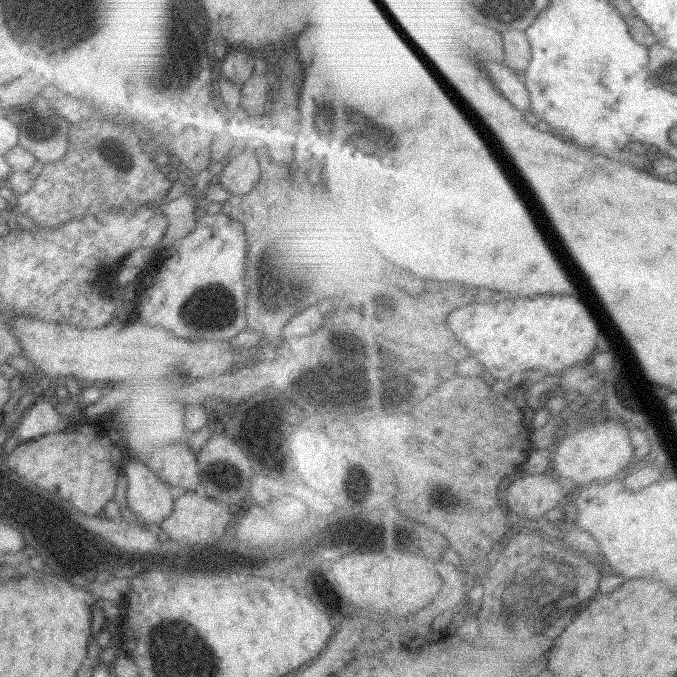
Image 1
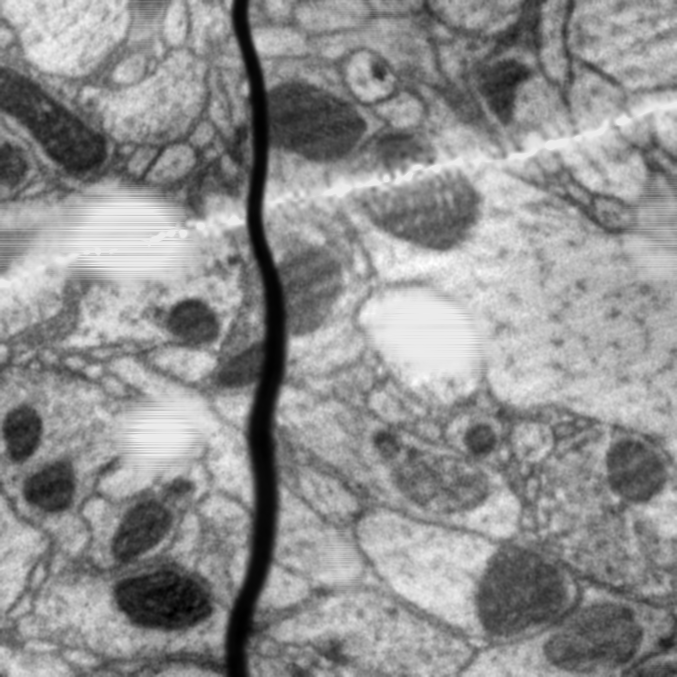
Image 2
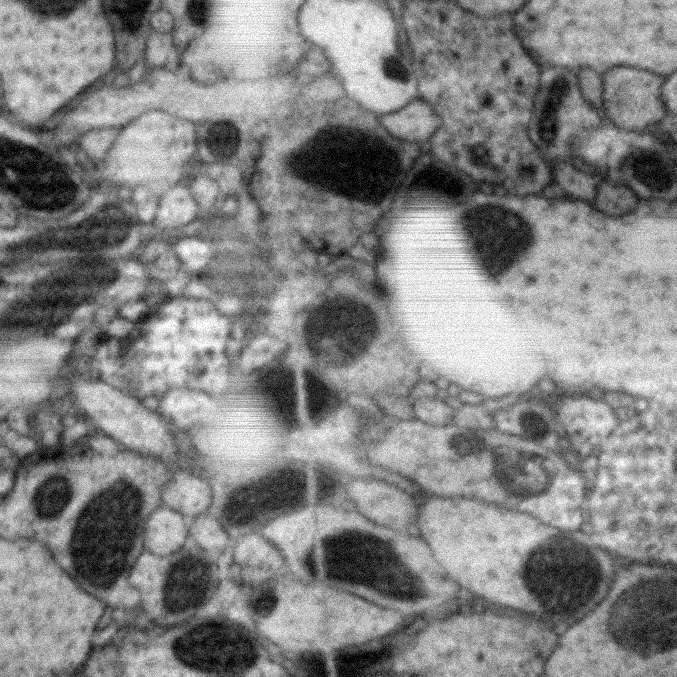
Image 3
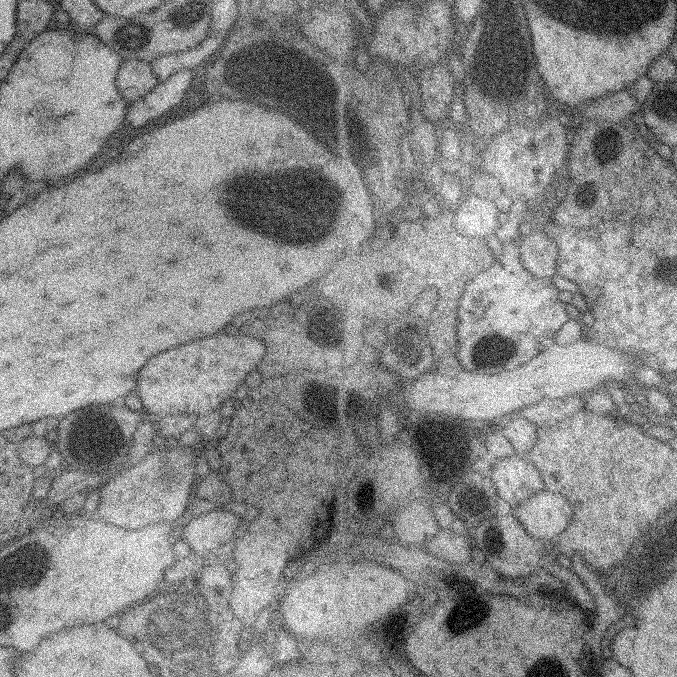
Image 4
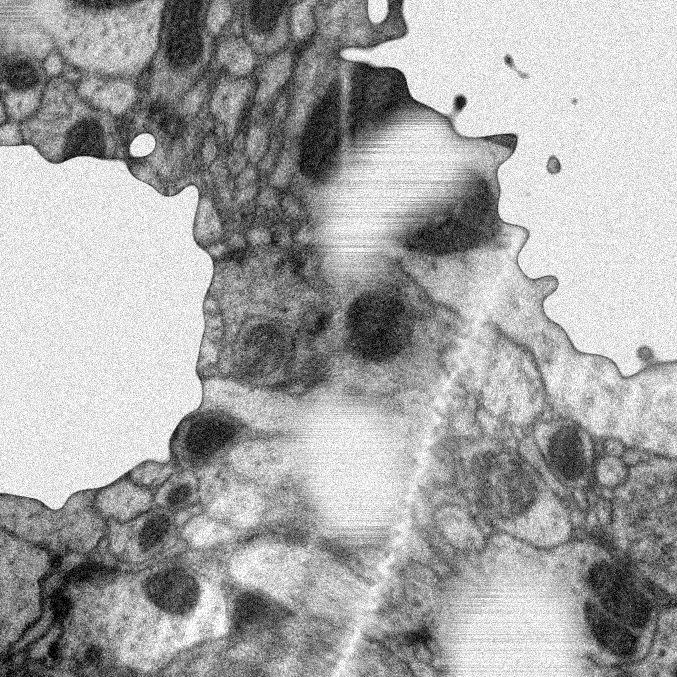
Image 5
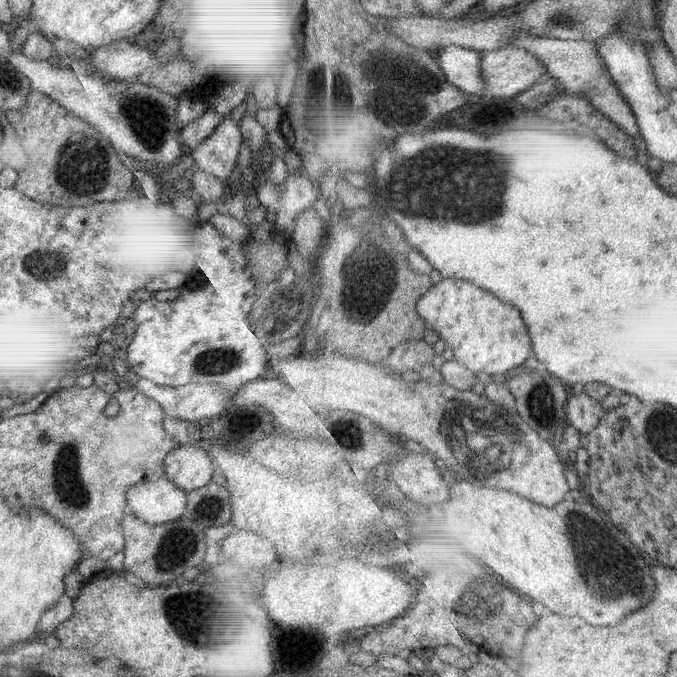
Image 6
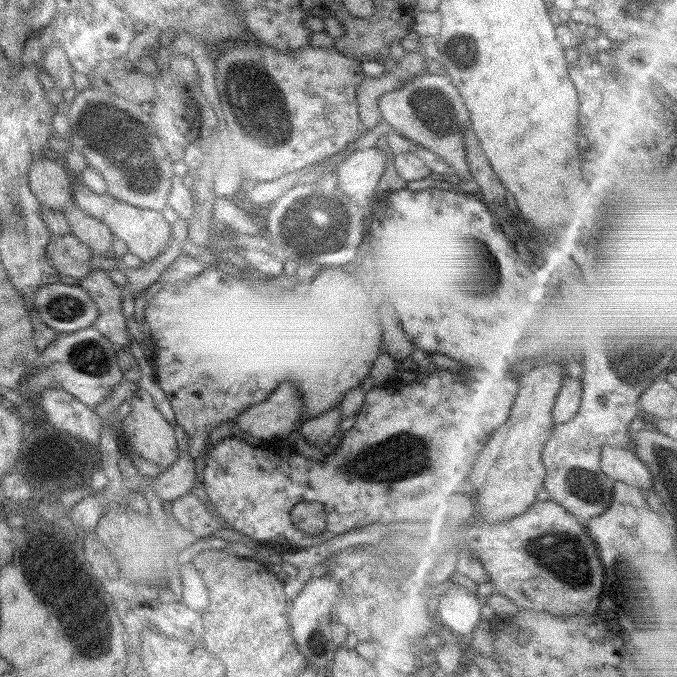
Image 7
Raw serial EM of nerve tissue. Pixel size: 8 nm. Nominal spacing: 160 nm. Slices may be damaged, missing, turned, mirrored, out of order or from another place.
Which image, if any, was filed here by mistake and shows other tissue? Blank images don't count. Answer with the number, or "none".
7

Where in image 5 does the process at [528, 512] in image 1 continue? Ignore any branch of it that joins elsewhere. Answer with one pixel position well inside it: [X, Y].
[456, 526]

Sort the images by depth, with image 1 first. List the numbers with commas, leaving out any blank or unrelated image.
1, 4, 5, 6, 2, 3

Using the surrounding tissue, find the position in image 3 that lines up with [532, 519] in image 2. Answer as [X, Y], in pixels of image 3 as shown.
[594, 507]

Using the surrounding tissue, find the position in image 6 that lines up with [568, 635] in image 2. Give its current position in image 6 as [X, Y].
[627, 612]

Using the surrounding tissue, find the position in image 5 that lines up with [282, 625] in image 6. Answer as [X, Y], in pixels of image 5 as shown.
[245, 586]

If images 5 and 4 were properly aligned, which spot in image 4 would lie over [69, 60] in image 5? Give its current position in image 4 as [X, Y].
[622, 70]

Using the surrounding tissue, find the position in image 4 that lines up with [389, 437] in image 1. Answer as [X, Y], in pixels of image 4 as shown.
[332, 466]

